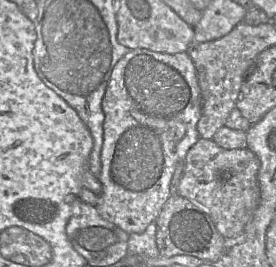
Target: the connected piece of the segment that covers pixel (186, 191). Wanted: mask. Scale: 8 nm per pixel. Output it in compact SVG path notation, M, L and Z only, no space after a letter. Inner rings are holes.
M199 137L185 157L184 173L178 186L178 195L202 208L211 217L218 232L227 242L238 241L238 239L242 238L245 227L260 202L259 168L260 160L250 149L224 149L212 139Z

